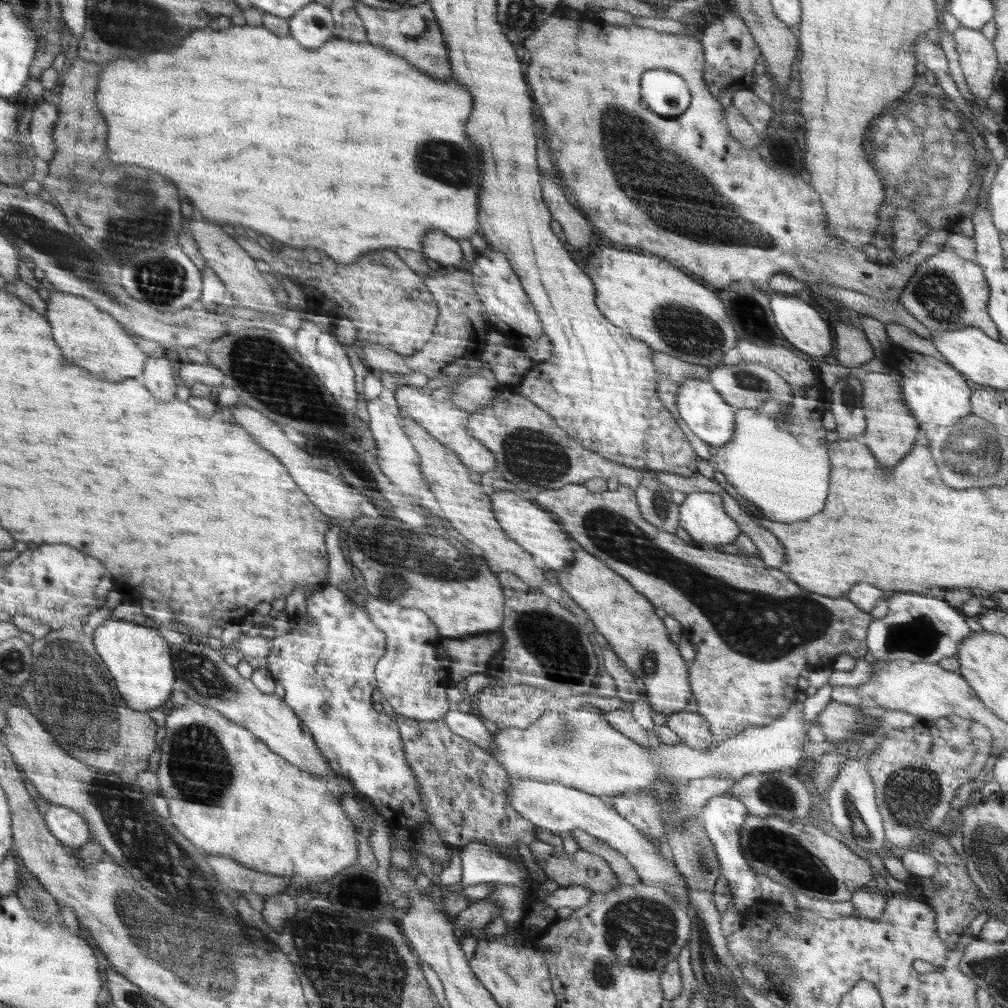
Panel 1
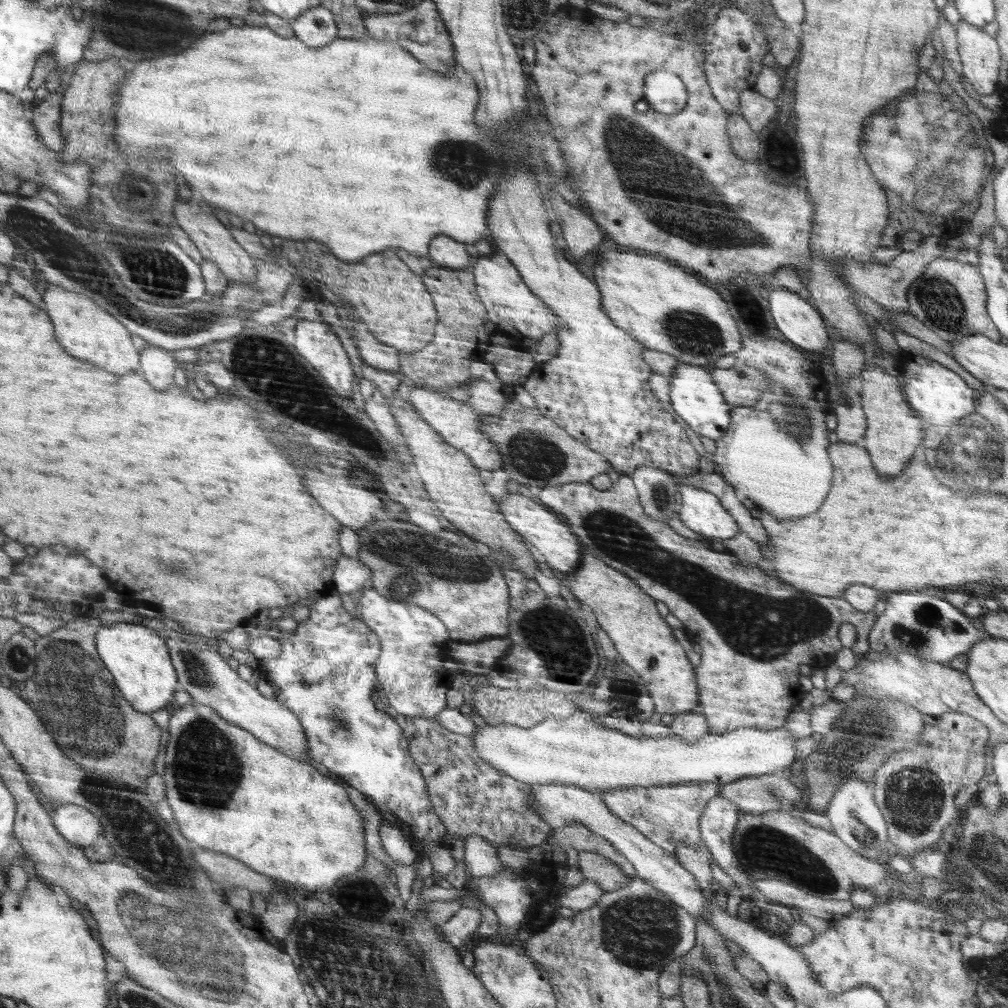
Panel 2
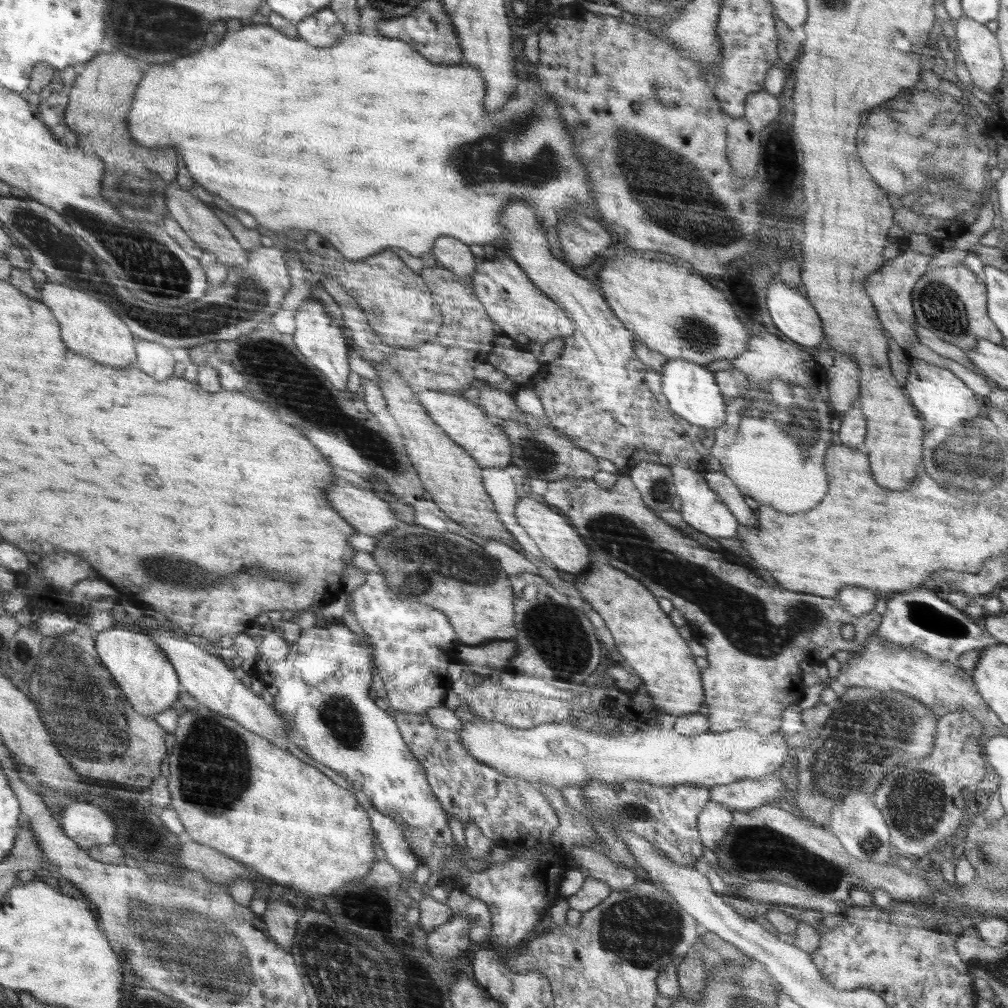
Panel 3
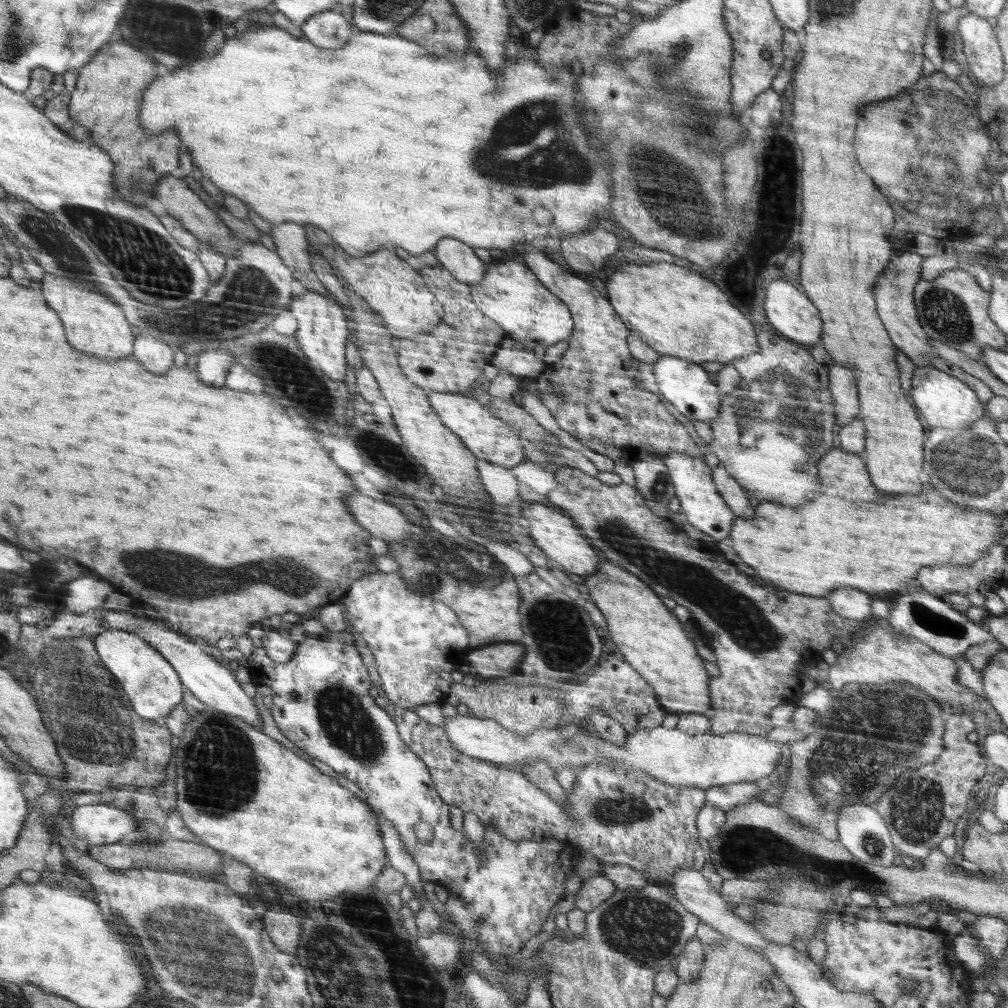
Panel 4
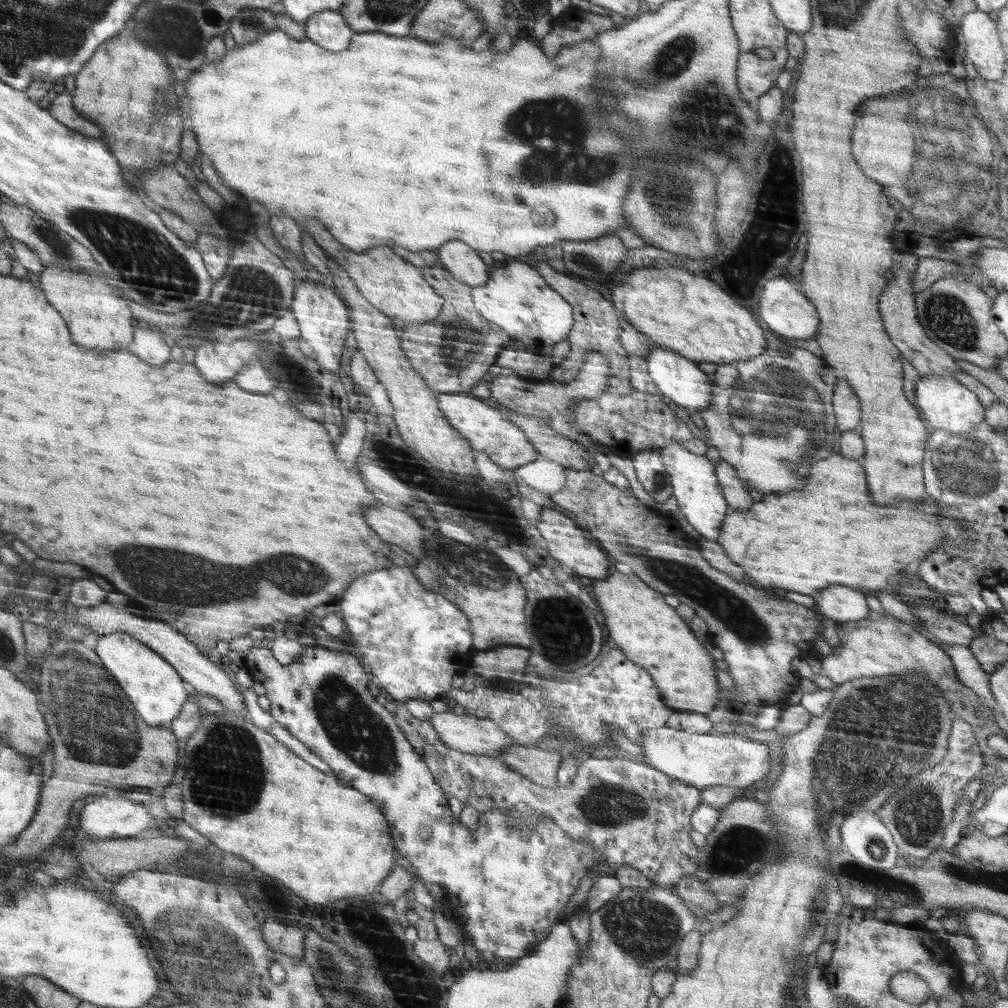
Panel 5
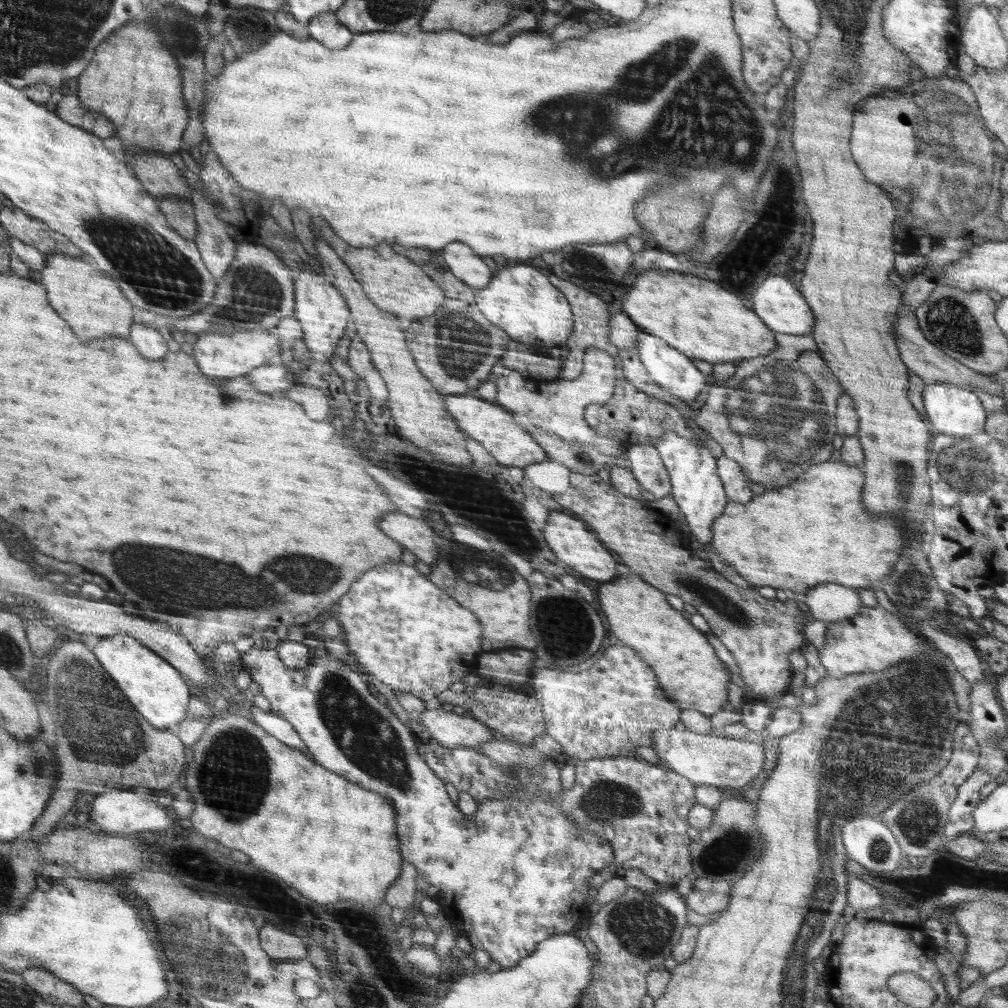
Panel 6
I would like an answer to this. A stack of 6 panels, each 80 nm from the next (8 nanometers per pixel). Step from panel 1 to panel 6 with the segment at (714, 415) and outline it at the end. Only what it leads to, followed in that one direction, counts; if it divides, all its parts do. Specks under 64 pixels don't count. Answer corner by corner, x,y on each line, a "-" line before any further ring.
636,327
636,341
634,342
636,342
635,349
638,352
638,358
640,358
646,372
658,386
670,391
674,397
691,404
700,394
700,390
704,388
704,384
708,384
709,378
704,378
704,374
692,364
692,360
686,358
677,348
666,343
666,340

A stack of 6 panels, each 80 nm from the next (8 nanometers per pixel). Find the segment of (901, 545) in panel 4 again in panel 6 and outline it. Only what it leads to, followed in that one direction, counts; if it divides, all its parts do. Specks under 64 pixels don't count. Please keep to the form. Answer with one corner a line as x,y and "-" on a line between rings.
834,459
828,462
822,462
816,464
816,466
810,466
804,474
798,476
798,480
786,488
780,488
780,490
768,490
766,494
762,496
756,496
748,506
746,504
740,504
740,502
728,501
725,506
725,512
721,514
722,518
718,517
713,522
714,528
714,542
712,546
716,546
718,550
718,556
722,556
726,562
732,562
734,570
746,578
750,584
756,584
756,586
774,586
774,588
790,588
798,594
806,594
808,590
818,586
818,584
824,584
824,582
834,582
834,584
842,584
842,586
856,589
856,588
871,588
872,586
878,586
874,584
878,582
882,576
888,576
894,568
894,564
898,562
898,554
900,550
904,548
904,544
908,542
910,538
910,532
906,532
902,526
896,524
894,518
888,518
888,516
870,516
866,512
866,508
862,506
860,498
862,498
862,486
864,486
864,474
858,470
860,467
846,466
842,460
836,461

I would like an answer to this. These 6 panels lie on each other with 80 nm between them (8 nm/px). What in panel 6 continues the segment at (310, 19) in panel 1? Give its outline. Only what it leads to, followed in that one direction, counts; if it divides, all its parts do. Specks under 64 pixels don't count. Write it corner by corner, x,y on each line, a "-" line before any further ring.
335,12
317,14
306,27
312,38
324,43
327,47
333,47
334,50
344,48
354,35
336,18

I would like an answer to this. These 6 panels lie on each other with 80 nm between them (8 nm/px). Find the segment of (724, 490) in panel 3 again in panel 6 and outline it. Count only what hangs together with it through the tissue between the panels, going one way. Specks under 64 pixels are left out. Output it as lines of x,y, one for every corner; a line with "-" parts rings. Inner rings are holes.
721,455
718,458
718,475
725,483
725,494
732,502
750,502
752,500
751,482
746,482
742,467
732,459
-
750,484
750,486
748,486

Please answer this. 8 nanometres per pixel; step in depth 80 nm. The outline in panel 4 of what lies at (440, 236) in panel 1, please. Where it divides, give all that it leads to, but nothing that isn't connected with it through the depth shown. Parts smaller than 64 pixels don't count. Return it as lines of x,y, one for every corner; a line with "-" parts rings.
446,238
446,242
439,242
432,250
437,251
442,266
462,282
469,282
472,285
481,281
487,273
488,265
474,253
473,247
465,242

